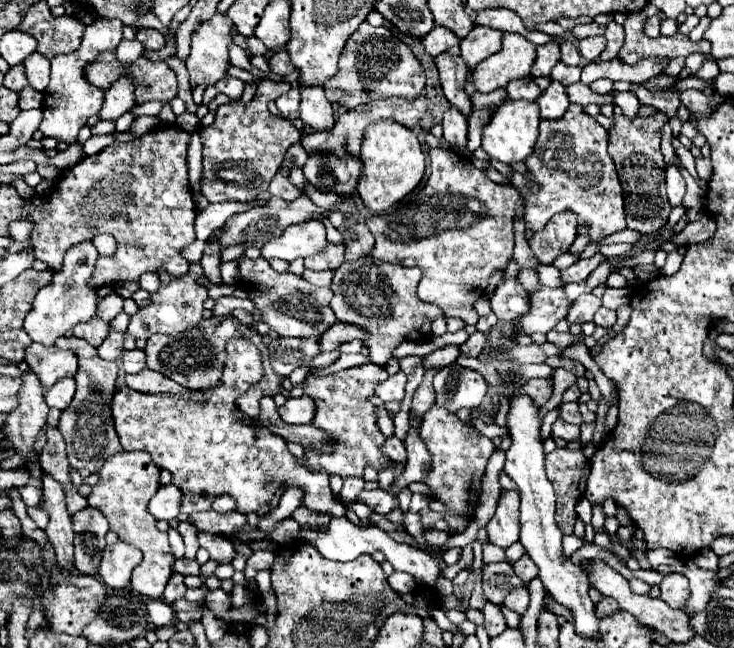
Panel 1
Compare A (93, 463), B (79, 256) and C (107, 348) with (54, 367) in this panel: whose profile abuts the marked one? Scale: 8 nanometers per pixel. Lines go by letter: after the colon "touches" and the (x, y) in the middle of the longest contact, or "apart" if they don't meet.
A: touches (74, 356)
B: touches (42, 343)
C: apart

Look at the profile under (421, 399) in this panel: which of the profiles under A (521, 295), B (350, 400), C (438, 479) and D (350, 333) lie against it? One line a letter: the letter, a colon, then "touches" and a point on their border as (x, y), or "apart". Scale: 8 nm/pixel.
A: apart
B: apart
C: touches (427, 410)
D: apart

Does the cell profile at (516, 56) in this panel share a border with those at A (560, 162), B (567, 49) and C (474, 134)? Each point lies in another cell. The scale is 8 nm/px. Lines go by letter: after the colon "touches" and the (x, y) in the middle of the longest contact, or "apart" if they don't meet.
A: apart
B: apart
C: touches (490, 91)

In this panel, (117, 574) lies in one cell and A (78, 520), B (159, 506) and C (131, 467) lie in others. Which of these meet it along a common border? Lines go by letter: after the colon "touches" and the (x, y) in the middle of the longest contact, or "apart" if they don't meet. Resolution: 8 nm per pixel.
A: touches (101, 557)
B: apart
C: touches (141, 558)

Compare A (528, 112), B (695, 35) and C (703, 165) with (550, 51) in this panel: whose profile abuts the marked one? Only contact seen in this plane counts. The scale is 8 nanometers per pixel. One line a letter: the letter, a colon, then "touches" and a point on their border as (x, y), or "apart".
A: apart
B: apart
C: apart

